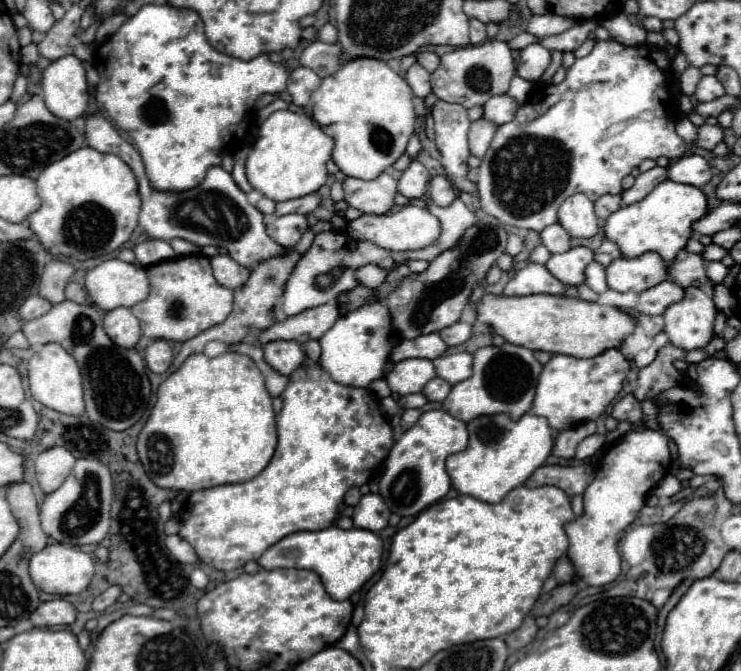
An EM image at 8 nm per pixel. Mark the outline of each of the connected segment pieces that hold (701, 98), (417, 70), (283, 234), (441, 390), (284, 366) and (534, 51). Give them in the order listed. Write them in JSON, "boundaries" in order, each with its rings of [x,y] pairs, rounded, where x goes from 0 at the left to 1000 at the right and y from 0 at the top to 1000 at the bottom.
{"boundaries":[[[[950,113],[945,122],[942,122],[942,131],[939,131],[939,149],[942,152],[958,152],[964,146],[972,146],[977,140],[977,131],[974,125],[969,122],[966,113]]],[[[564,92],[556,95],[551,104],[548,104],[548,122],[553,125],[559,143],[564,146],[575,146],[580,137],[583,137],[583,128],[580,128],[580,107],[575,107]]],[[[386,319],[378,325],[362,325],[362,349],[383,370],[397,370],[405,352],[416,343],[416,325],[410,319]]],[[[583,563],[575,575],[572,575],[572,581],[570,581],[570,587],[580,596],[580,599],[599,599],[599,593],[605,590],[605,584],[607,584],[607,572],[602,569],[602,566],[596,566],[596,563]]],[[[364,510],[356,516],[359,539],[378,557],[391,560],[410,537],[410,525],[402,510]]],[[[715,66],[702,77],[702,89],[699,89],[699,113],[715,122],[729,119],[729,113],[734,110],[734,104],[742,95],[742,75],[737,75],[729,66]]]]}

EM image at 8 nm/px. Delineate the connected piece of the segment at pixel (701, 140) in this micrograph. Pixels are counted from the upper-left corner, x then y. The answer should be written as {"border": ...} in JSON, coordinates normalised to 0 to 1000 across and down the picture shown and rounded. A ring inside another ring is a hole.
{"border":[[[945,188],[942,191],[942,206],[937,209],[934,218],[939,221],[950,221],[950,224],[961,224],[969,212],[974,212],[974,203],[977,203],[977,191],[974,188]]]}

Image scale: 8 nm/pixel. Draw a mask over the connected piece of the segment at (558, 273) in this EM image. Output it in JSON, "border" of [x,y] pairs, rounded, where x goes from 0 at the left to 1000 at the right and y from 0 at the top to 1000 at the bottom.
{"border":[[[788,367],[769,370],[761,379],[745,379],[737,390],[742,408],[748,408],[764,426],[780,426],[788,420],[788,399],[802,387],[802,376]]]}

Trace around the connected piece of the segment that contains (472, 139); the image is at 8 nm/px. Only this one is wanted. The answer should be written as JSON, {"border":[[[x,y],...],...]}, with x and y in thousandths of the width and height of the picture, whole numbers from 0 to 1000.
{"border":[[[653,176],[637,182],[634,200],[632,200],[632,215],[634,215],[637,232],[650,235],[656,230],[656,224],[661,221],[661,212],[667,206],[667,194],[669,194],[669,188],[664,182],[656,182]]]}

